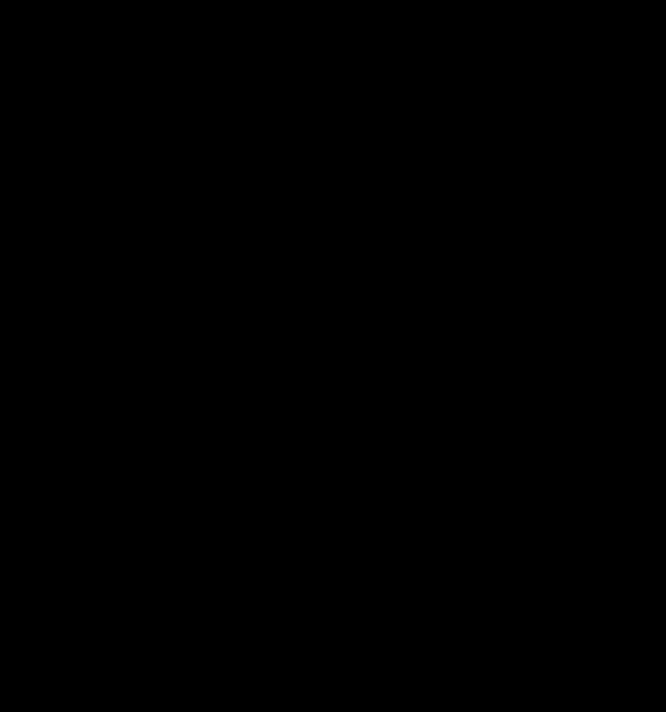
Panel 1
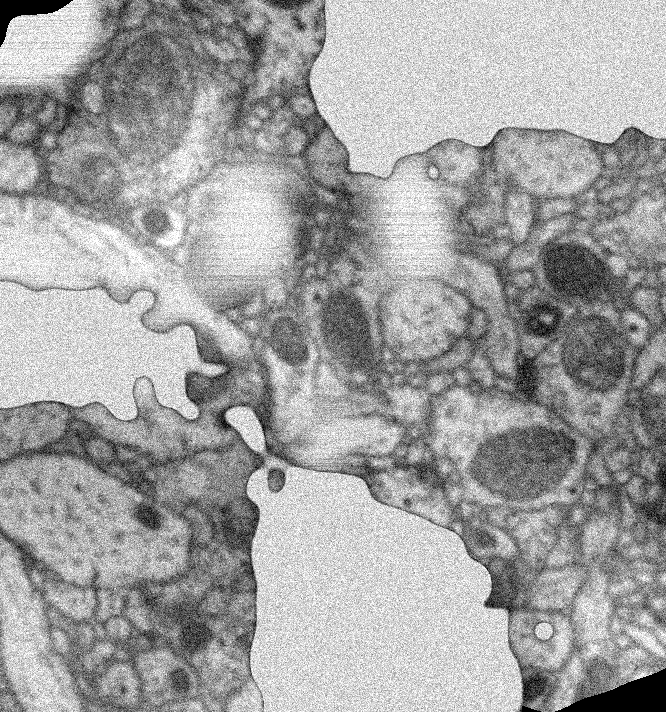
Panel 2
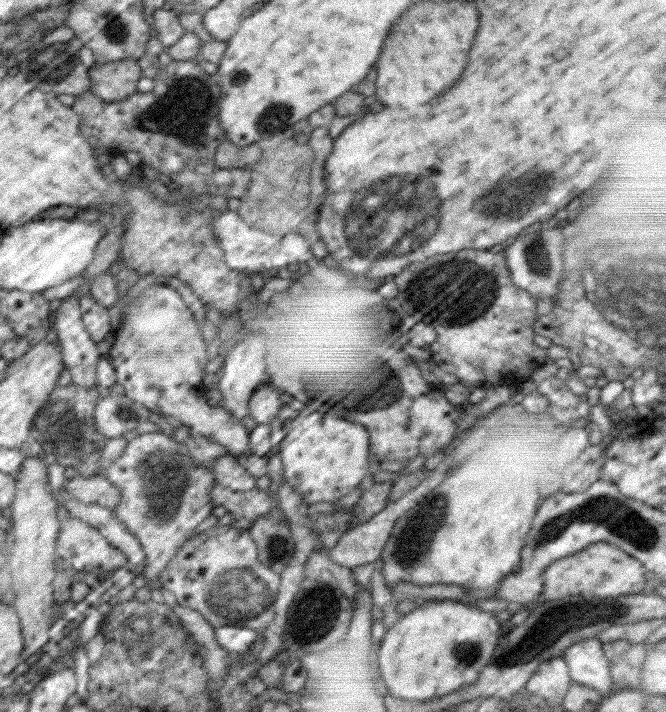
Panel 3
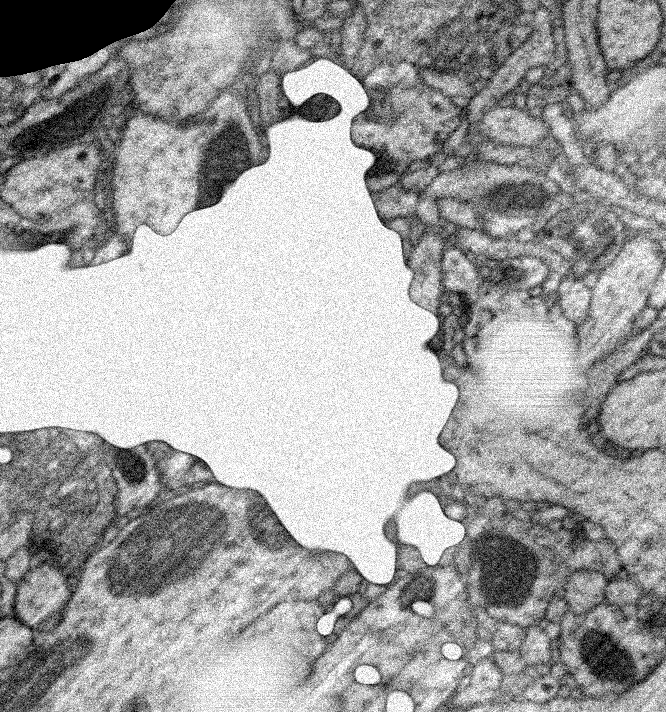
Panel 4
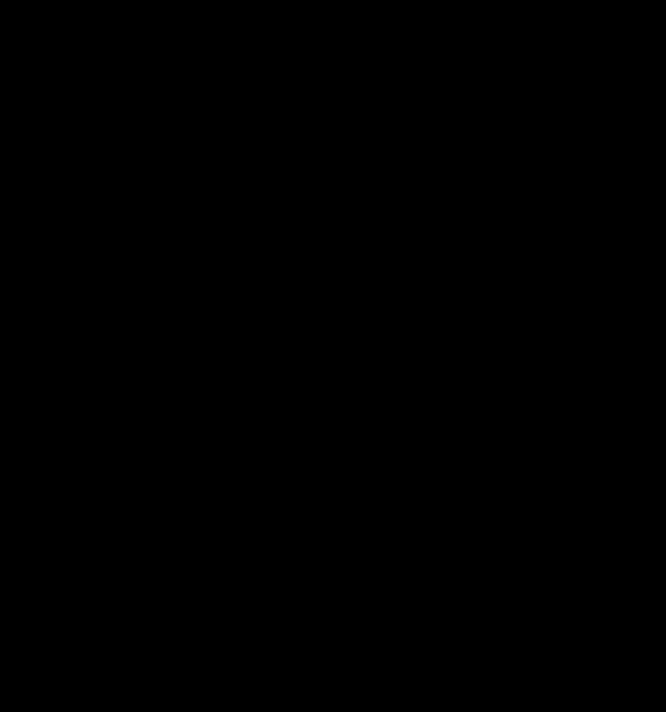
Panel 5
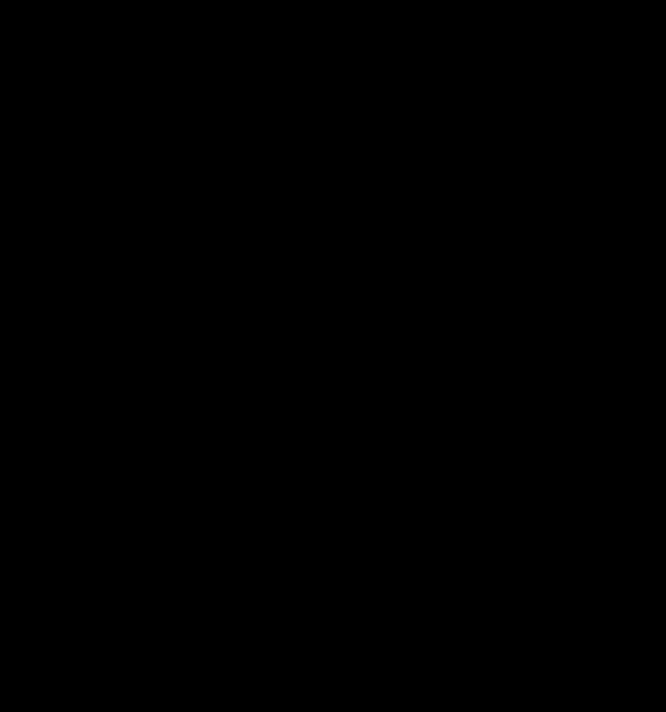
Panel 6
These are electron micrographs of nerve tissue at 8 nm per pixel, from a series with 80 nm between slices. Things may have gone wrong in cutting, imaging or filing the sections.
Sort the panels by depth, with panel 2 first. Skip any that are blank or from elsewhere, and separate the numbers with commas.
2, 3, 4

